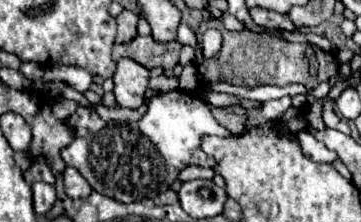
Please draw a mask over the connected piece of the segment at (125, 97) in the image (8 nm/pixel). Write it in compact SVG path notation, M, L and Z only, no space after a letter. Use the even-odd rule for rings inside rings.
M121 58L117 62L115 80L115 100L123 108L139 108L145 100L145 90L149 84L149 70L131 58Z

